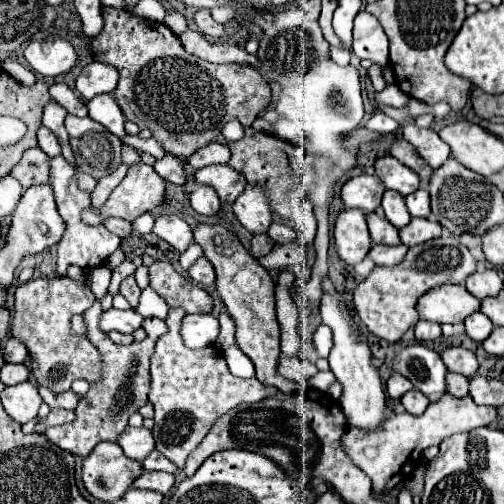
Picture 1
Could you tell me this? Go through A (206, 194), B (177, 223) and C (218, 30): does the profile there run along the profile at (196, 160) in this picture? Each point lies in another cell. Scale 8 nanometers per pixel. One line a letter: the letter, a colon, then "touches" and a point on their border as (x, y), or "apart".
A: apart
B: apart
C: apart

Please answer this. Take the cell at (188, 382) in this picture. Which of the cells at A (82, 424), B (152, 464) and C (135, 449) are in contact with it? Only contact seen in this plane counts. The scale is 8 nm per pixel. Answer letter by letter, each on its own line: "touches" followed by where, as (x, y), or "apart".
A: touches (151, 356)
B: touches (167, 458)
C: touches (153, 439)

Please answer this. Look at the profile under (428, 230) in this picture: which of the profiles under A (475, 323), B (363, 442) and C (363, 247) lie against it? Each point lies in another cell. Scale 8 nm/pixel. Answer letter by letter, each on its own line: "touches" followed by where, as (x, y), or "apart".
A: apart
B: apart
C: apart

